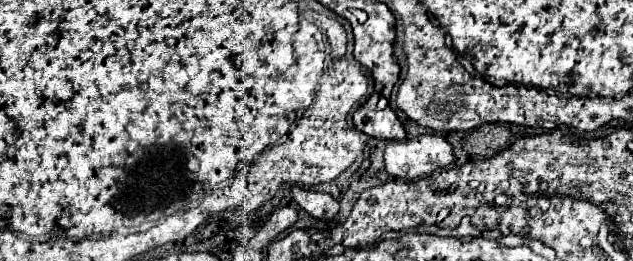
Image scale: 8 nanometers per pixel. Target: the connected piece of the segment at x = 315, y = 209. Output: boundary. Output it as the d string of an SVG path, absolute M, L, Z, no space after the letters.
M292 187L292 199L316 219L332 219L338 213L338 201L328 193L306 191L302 187Z

